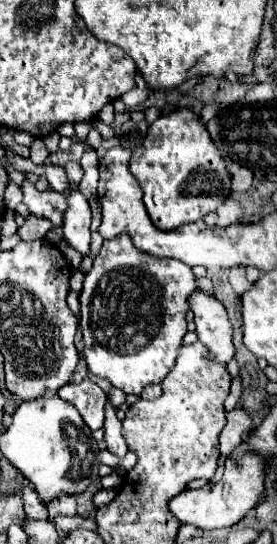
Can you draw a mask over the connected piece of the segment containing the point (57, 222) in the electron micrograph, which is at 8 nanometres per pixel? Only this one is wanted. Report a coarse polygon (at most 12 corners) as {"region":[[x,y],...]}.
{"region":[[25,181],[23,203],[35,217],[53,227],[63,225],[67,197],[55,191],[37,191]]}

